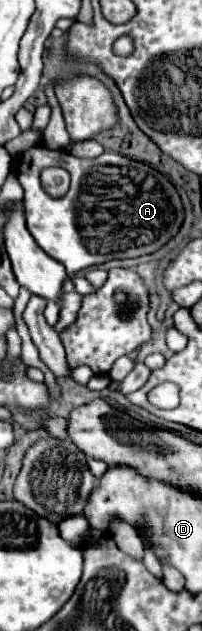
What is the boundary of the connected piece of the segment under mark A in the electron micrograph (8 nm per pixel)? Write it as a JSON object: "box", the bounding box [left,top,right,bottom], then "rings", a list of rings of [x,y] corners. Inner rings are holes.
{"box":[16,145,184,277],"rings":[[[34,145],[20,155],[16,175],[20,185],[24,187],[24,209],[28,231],[52,259],[60,261],[66,267],[66,273],[70,277],[80,269],[100,265],[110,259],[132,259],[150,255],[160,247],[164,247],[172,237],[176,237],[184,223],[184,207],[176,187],[150,165],[134,161],[114,151],[104,151],[96,159],[80,159],[66,153],[64,149],[52,151],[46,145]],[[52,165],[68,169],[72,175],[70,191],[62,199],[50,197],[48,193],[44,193],[40,185],[40,171]]]}

